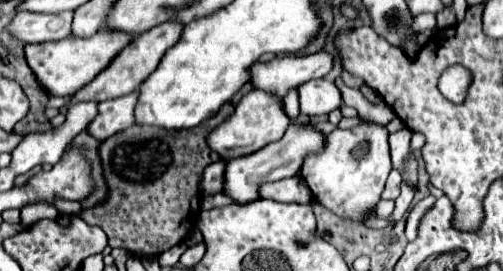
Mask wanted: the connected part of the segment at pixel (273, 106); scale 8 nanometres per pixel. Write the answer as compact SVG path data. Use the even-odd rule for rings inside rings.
M253 89L247 95L241 97L241 101L235 105L235 111L227 117L227 121L223 121L221 125L217 125L209 135L207 135L207 145L211 145L211 149L221 157L221 159L233 159L233 157L243 157L243 155L251 155L255 151L259 151L261 147L265 147L271 141L277 141L283 137L285 129L289 127L289 119L283 113L281 101L275 99L273 95Z

